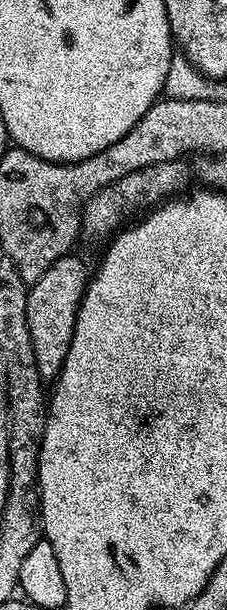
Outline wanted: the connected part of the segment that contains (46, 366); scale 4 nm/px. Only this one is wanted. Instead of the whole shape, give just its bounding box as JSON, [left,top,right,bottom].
[26,255,88,379]

